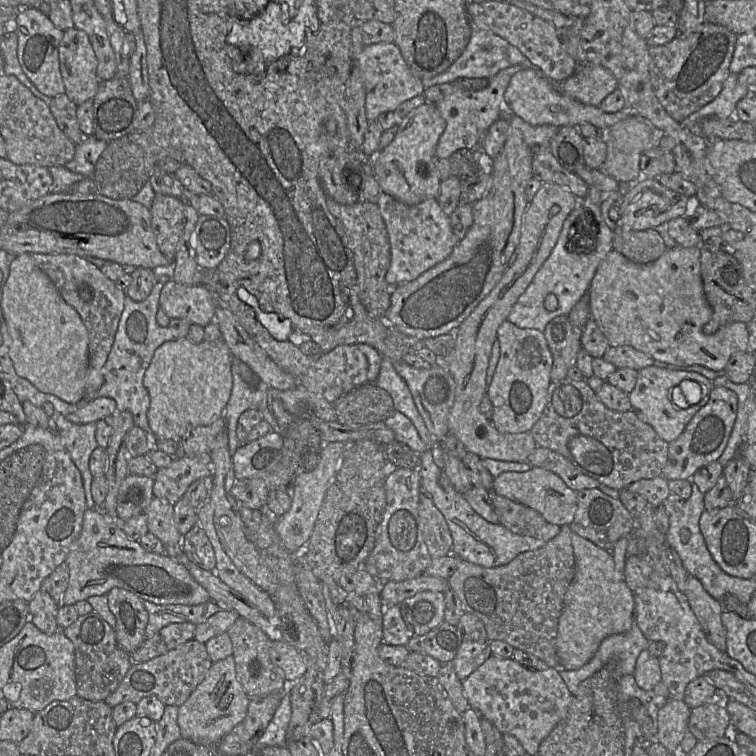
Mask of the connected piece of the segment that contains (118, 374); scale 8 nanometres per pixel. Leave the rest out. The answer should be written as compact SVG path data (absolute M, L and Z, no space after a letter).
M158 278L149 296L140 302L125 295L124 308L118 323L114 342L102 368L104 383L96 392L97 397L108 397L115 401L118 411L129 411L133 416L134 426L138 426L146 433L150 433L147 413L150 398L143 385L147 368L153 358L155 350L164 342L175 340L170 327L161 327L156 320L160 307L159 297L164 283L169 279Z

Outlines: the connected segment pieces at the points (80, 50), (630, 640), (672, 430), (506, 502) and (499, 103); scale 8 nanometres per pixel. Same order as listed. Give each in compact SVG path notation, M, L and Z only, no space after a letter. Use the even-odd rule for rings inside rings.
M75 27L64 31L59 45L59 65L68 98L77 106L93 100L100 83L98 61L84 31Z
M634 621L627 632L605 638L586 665L577 670L560 669L559 674L572 695L584 680L604 667L611 670L618 682L625 675L633 675L637 658L647 647L648 641Z
M648 366L638 371L636 384L628 397L632 407L631 410L634 411L638 419L648 424L660 439L666 443L670 443L679 437L696 412L708 402L709 393L713 387L715 386L713 386L712 380L696 372L668 370L656 366ZM684 380L699 383L702 388L703 398L696 405L679 408L670 400L669 393L674 386L679 385Z
M489 491L499 524L513 533L548 542L560 531L560 526L548 523L533 509Z
M511 66L499 71L489 79L489 84L479 91L457 90L436 103L436 108L446 122L436 147L436 156L448 159L454 152L461 149L475 150L482 142L489 127L505 112L504 93L512 76L520 71L520 66Z

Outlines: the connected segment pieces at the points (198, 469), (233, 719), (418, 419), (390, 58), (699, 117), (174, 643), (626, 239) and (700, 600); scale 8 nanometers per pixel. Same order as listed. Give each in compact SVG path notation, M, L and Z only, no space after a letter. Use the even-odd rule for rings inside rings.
M210 454L185 456L157 470L153 477L153 495L175 505L194 481L212 476Z
M233 656L213 663L206 678L179 706L178 724L181 737L208 746L217 744L246 717L250 698L239 682Z
M382 358L379 374L374 383L390 394L395 411L401 412L408 417L417 429L423 442L427 447L432 448L432 436L415 406L407 384L395 371L392 361Z
M394 42L364 46L354 65L359 69L365 86L365 110L369 122L377 121L382 113L395 111L403 102L423 95L425 90L422 80L413 74Z
M730 73L718 96L680 123L697 131L698 125L708 117L733 118L737 103L749 93L751 88L747 84L740 83L737 75Z
M190 622L163 627L151 638L146 638L136 651L129 654L131 664L147 662L187 641L194 640L195 629L196 625Z
M617 225L613 230L613 249L639 264L657 260L667 249L654 229L630 230Z
M689 574L683 593L706 639L718 650L724 652L726 630L721 623L721 613L723 612L721 603L706 592L697 578Z

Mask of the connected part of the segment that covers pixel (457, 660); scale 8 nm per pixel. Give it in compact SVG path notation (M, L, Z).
M461 641L452 661L460 681L465 680L492 655L489 642Z

